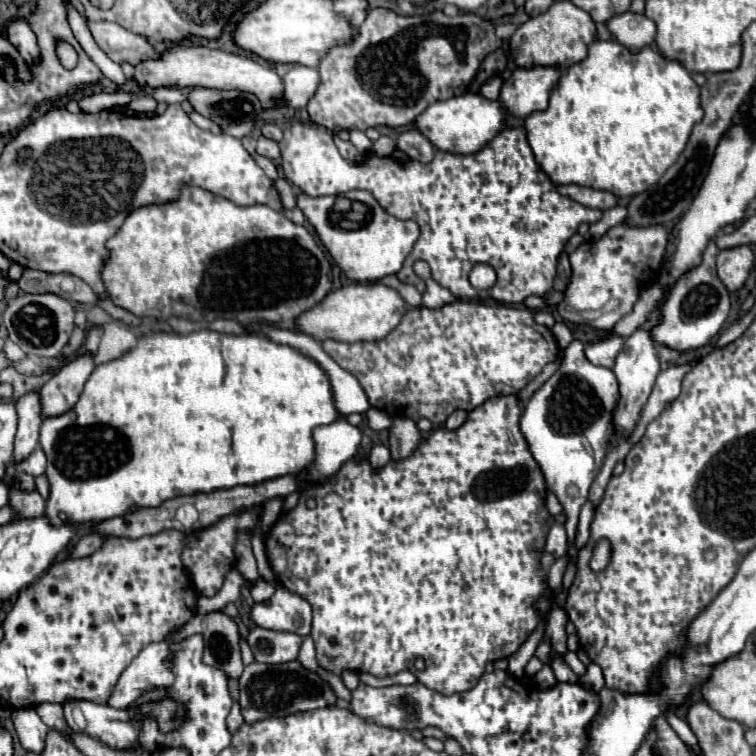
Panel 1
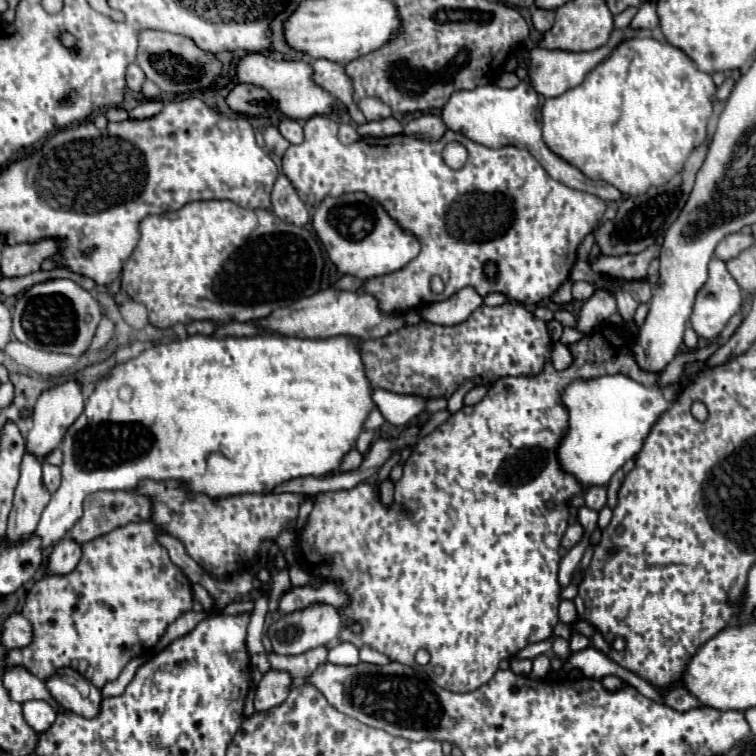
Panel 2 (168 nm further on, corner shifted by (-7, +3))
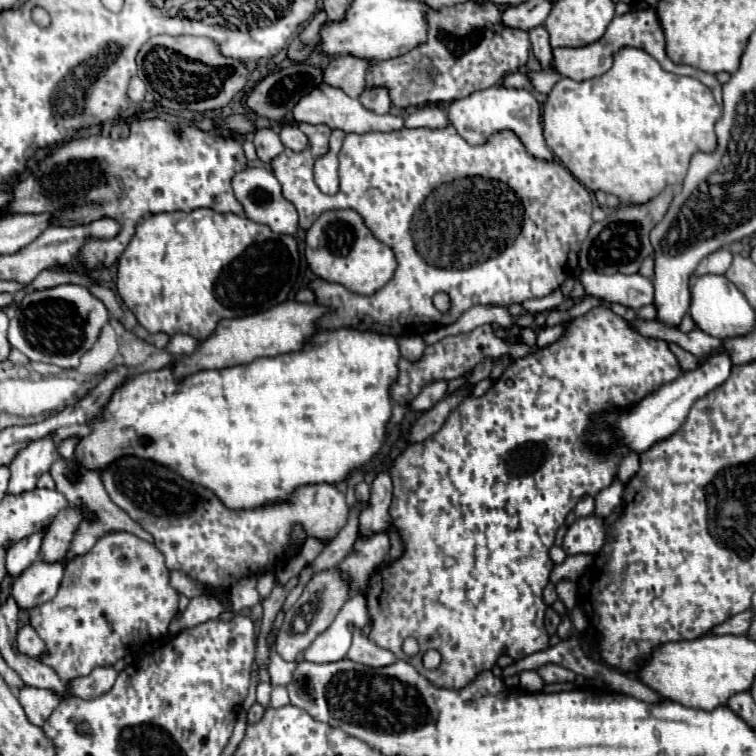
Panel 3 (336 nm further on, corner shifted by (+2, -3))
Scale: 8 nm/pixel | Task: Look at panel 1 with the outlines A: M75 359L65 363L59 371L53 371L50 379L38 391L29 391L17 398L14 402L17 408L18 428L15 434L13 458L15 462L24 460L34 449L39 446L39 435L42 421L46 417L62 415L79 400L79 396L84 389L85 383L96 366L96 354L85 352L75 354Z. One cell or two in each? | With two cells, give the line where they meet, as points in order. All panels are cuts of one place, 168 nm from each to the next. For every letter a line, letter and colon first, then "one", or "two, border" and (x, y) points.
A: two, border (40, 390), (41, 404), (43, 418)

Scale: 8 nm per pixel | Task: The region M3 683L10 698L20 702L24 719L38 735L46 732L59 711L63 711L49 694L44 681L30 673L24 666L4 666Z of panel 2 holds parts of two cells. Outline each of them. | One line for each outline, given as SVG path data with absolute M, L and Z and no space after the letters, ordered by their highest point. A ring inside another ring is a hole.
M4 666L3 683L7 688L10 698L23 704L28 700L46 700L55 706L57 711L63 711L57 702L49 694L44 681L30 673L24 666Z
M32 699L22 704L24 719L38 735L46 732L59 714L55 706L46 700Z

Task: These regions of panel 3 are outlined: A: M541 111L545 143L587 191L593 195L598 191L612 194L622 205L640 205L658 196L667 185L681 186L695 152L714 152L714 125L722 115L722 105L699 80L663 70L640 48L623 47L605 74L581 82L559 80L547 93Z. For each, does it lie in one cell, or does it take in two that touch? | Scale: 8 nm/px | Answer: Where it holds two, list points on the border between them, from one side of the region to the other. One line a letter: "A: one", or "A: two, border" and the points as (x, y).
A: one

